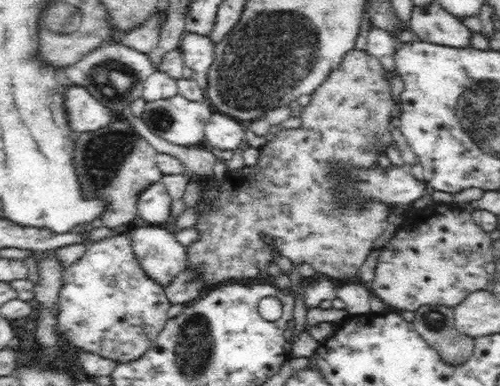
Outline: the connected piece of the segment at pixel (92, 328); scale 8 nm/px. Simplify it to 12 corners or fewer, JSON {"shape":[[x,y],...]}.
{"shape":[[131,234],[64,269],[56,328],[75,352],[144,356],[170,319]]}

